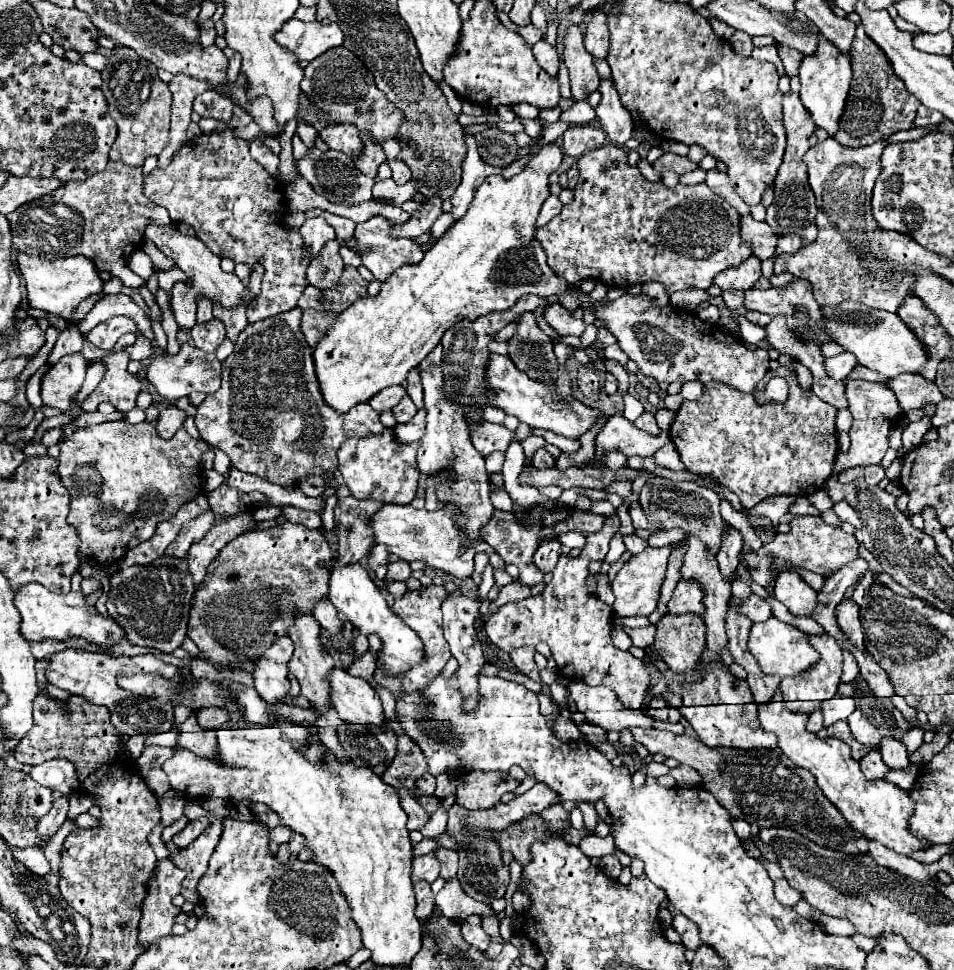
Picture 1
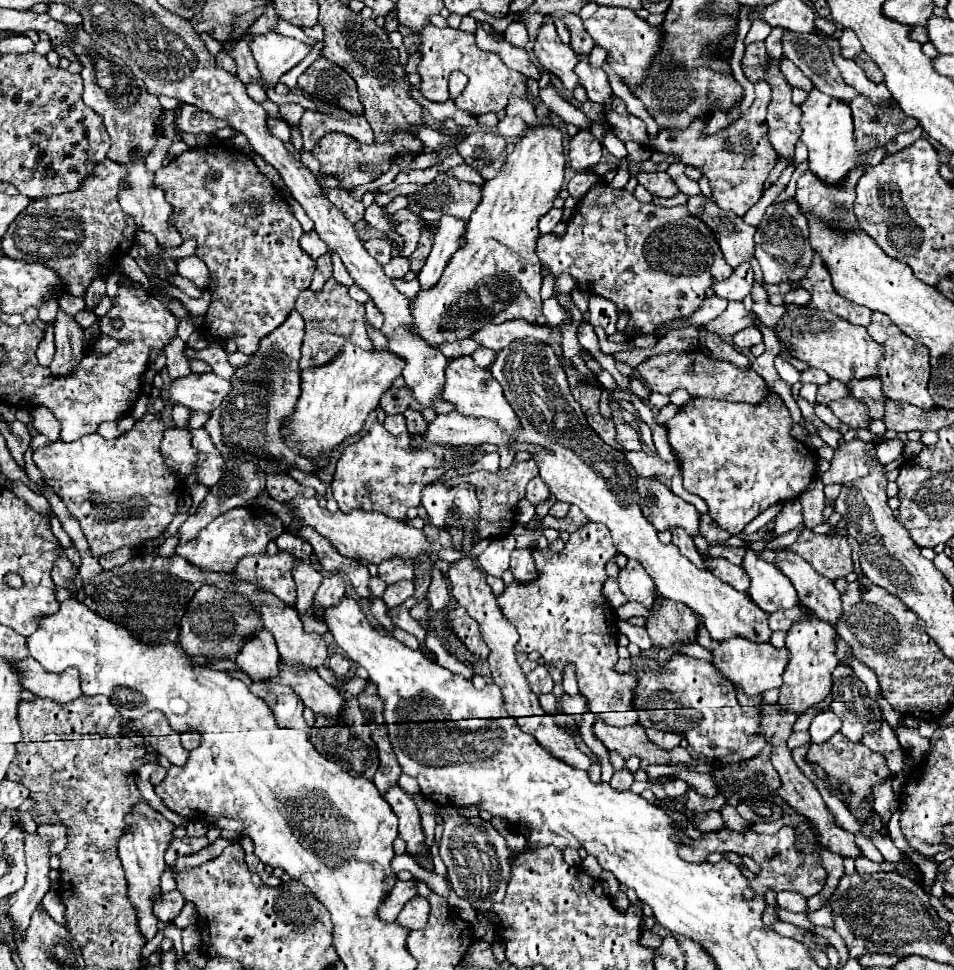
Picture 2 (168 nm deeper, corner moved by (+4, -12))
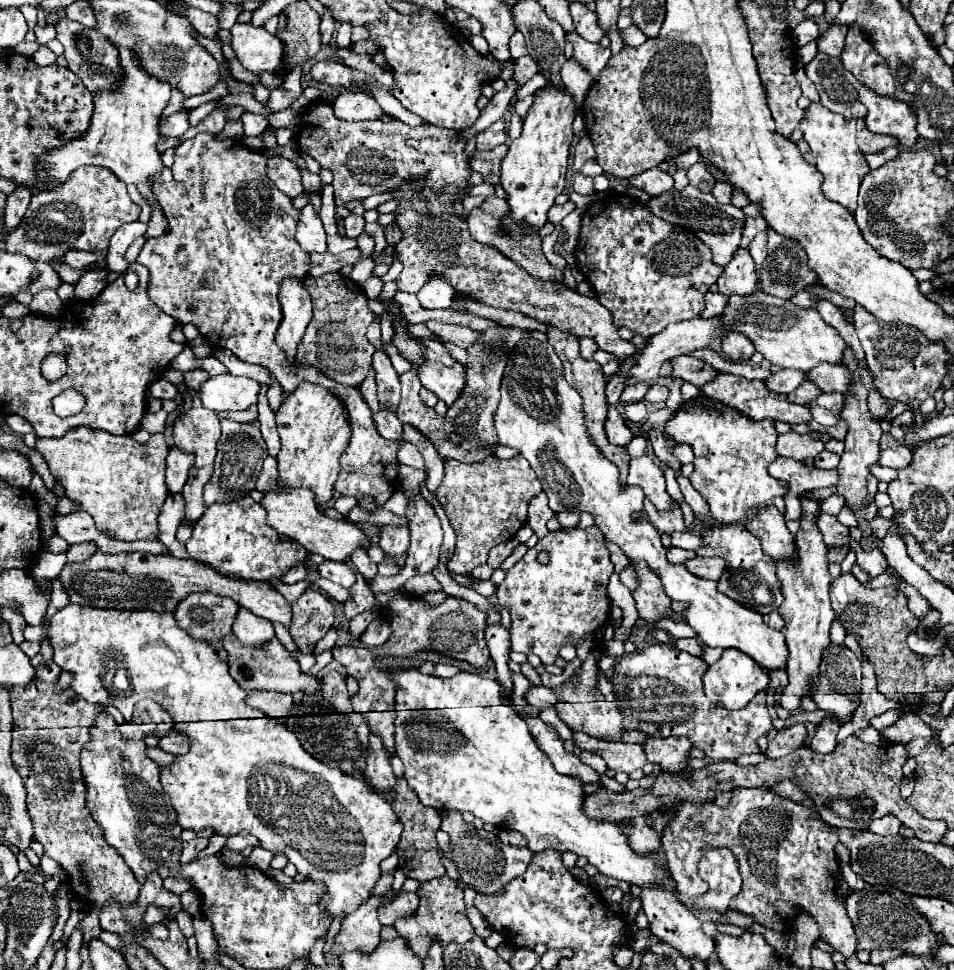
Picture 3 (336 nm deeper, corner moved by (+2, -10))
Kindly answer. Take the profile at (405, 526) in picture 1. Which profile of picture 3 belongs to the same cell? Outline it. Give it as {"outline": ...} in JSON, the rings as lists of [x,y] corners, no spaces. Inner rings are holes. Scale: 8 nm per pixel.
{"outline":[[[295,488],[295,490],[283,490],[283,492],[265,492],[265,498],[263,498],[261,506],[267,510],[269,526],[273,526],[279,534],[285,534],[291,540],[305,546],[307,552],[321,554],[327,560],[345,562],[345,558],[349,558],[355,550],[359,550],[359,548],[369,550],[371,548],[371,536],[363,528],[359,528],[353,520],[349,520],[349,518],[333,520],[327,514],[323,514],[317,508],[315,496],[309,488]]]}

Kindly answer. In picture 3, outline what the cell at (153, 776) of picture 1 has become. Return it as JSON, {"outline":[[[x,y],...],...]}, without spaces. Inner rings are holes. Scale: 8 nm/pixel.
{"outline":[[[147,748],[149,756],[161,766],[161,768],[167,768],[171,762],[173,762],[173,756],[169,756],[167,752],[163,752],[161,748]]]}

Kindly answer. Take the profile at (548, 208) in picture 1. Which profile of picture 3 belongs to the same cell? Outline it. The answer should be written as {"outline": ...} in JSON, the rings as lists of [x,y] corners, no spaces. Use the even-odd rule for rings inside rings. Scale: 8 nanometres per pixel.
{"outline":[[[571,200],[565,202],[563,206],[557,206],[557,204],[555,204],[555,206],[549,210],[549,222],[551,222],[551,224],[559,224],[559,222],[561,222],[569,212],[573,212],[573,210],[575,210],[575,204],[573,204]]]}

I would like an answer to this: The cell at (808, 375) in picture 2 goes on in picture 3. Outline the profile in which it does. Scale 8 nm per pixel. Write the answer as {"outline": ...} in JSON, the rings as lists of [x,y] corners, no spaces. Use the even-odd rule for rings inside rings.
{"outline":[[[779,370],[777,374],[771,374],[765,384],[769,390],[773,392],[781,392],[781,394],[791,394],[795,388],[799,388],[803,382],[807,382],[807,376],[803,372],[797,370]]]}

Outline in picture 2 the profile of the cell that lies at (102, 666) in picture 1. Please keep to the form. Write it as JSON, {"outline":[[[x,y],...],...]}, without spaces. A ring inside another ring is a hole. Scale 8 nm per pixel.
{"outline":[[[23,658],[23,660],[13,660],[11,666],[19,674],[19,684],[33,692],[39,698],[49,698],[55,702],[71,702],[81,696],[79,688],[79,676],[75,668],[67,668],[65,672],[53,674],[45,670],[35,658]]]}

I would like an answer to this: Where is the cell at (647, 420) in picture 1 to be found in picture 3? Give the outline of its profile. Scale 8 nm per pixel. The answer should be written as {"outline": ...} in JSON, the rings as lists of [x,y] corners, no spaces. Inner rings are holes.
{"outline":[[[609,408],[609,412],[607,412],[605,432],[607,432],[609,442],[613,442],[617,446],[627,446],[633,438],[633,432],[629,430],[629,426],[625,424],[625,420],[621,418],[621,414],[615,408]]]}

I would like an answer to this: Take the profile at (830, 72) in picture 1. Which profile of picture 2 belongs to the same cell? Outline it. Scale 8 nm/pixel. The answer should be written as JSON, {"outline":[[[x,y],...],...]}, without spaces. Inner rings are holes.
{"outline":[[[811,90],[807,100],[801,104],[801,140],[805,142],[807,150],[809,150],[809,170],[825,184],[829,186],[839,186],[843,184],[845,176],[853,170],[853,168],[873,168],[877,166],[883,156],[885,150],[871,150],[867,154],[861,154],[855,150],[855,136],[853,136],[853,118],[851,118],[851,110],[847,104],[843,102],[835,102],[835,98],[819,92],[819,90]]]}

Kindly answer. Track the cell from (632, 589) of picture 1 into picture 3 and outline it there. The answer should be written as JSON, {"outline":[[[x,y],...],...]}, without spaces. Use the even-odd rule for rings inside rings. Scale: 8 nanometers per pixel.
{"outline":[[[631,564],[619,574],[619,578],[631,592],[633,592],[633,588],[637,588],[637,572],[635,572],[635,568]]]}

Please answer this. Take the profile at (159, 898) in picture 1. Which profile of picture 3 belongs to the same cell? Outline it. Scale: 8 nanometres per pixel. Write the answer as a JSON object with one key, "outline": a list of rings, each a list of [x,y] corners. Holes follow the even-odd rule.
{"outline":[[[95,726],[91,728],[91,742],[81,752],[81,768],[89,792],[87,806],[101,824],[105,840],[121,854],[139,884],[145,884],[145,878],[159,866],[149,856],[163,856],[161,850],[177,850],[181,854],[181,826],[175,822],[169,796],[159,784],[159,766],[145,750],[147,744],[143,740],[125,742],[119,732],[107,734]],[[121,756],[127,760],[121,760]]]}

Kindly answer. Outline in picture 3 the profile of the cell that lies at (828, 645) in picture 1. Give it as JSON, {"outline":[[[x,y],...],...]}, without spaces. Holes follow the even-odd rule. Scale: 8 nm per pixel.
{"outline":[[[801,498],[803,504],[803,516],[801,516],[801,530],[795,536],[797,542],[797,562],[777,562],[777,578],[781,582],[781,592],[785,596],[779,614],[785,620],[783,634],[789,648],[789,660],[787,660],[787,676],[789,684],[783,688],[781,694],[781,706],[787,710],[795,710],[801,706],[801,700],[809,696],[809,680],[817,676],[817,668],[821,664],[821,652],[829,646],[829,628],[835,620],[835,614],[831,610],[829,600],[829,586],[831,576],[827,570],[827,546],[823,542],[821,532],[815,526],[815,516],[819,514],[819,504],[815,500]]]}

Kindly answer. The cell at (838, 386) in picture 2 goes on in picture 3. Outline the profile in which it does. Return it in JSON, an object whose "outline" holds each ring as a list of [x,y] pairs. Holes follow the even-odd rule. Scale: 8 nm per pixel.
{"outline":[[[803,382],[795,392],[789,394],[789,400],[799,402],[799,404],[809,404],[817,398],[817,394],[821,394],[821,390],[817,390],[817,386],[813,382]]]}

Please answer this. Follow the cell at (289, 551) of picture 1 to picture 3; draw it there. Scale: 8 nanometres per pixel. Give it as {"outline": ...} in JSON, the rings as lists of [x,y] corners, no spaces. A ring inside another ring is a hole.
{"outline":[[[213,592],[189,594],[175,610],[175,620],[189,636],[205,642],[221,642],[231,634],[231,624],[239,606],[231,598],[221,598]]]}

